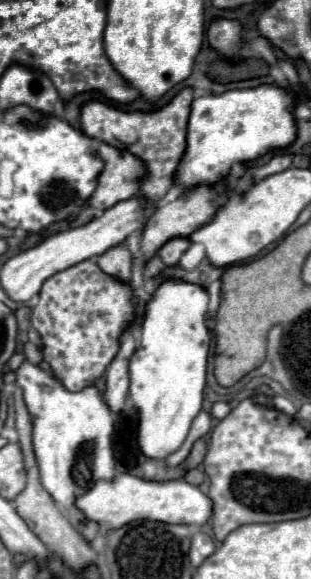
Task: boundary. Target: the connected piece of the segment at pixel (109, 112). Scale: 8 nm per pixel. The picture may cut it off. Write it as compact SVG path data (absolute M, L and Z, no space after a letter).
M181 89L165 107L155 111L121 111L103 101L87 101L81 107L79 123L85 135L93 139L101 139L117 149L127 149L139 159L145 161L149 175L143 179L141 195L151 197L151 201L159 201L165 193L175 185L177 167L187 149L187 117L193 101L193 89Z

